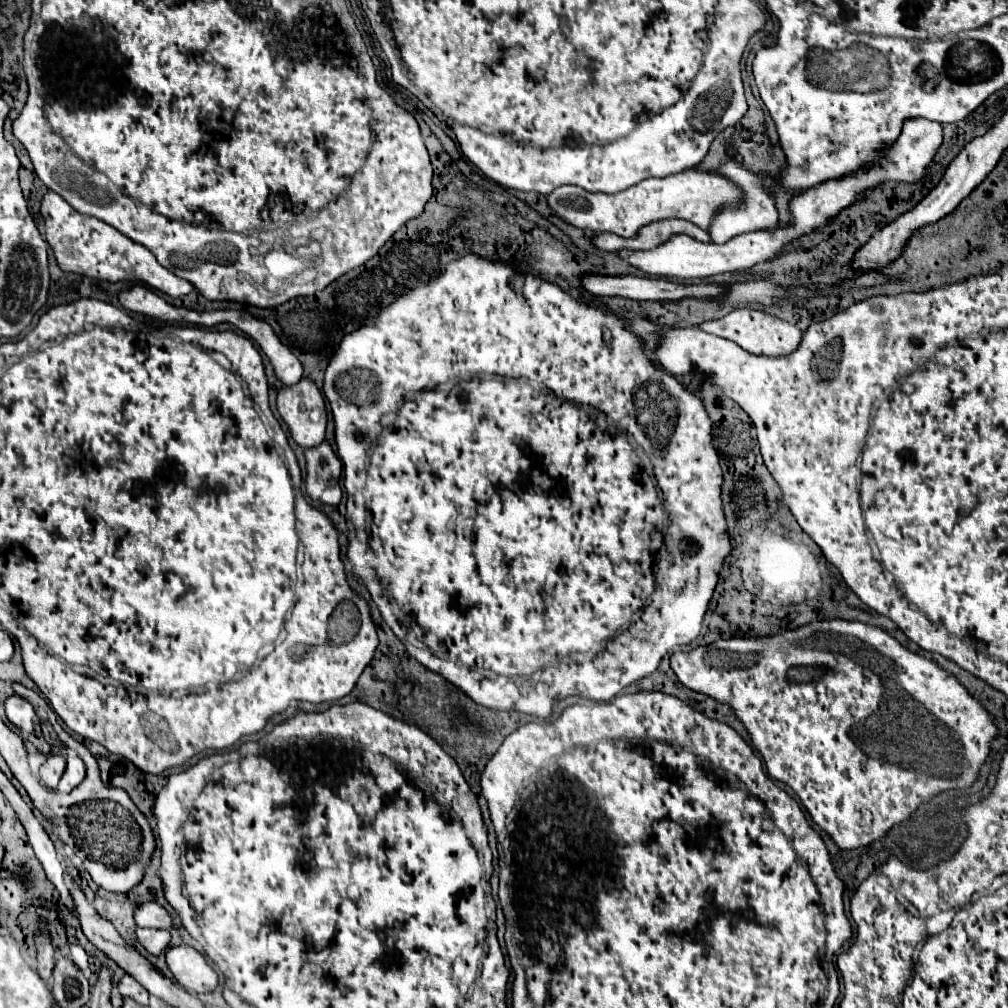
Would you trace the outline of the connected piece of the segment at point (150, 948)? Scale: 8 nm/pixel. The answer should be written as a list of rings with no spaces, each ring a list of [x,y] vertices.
[[[136,928],[138,942],[150,954],[160,954],[170,944],[170,930],[152,930],[152,928]]]

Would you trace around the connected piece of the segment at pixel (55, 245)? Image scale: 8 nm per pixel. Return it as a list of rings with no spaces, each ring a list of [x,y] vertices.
[[[52,190],[44,194],[40,202],[40,214],[46,224],[46,242],[50,244],[62,272],[98,278],[102,282],[142,282],[154,290],[168,294],[170,298],[188,296],[194,290],[188,280],[182,280],[164,266],[160,266],[148,248],[132,242],[114,226],[94,216],[84,216],[76,212],[64,198],[60,198]]]

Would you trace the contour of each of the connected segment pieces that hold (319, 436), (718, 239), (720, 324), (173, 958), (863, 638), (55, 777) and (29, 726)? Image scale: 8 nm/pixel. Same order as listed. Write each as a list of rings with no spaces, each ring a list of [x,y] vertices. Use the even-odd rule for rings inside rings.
[[[302,378],[290,388],[280,388],[276,408],[298,446],[312,448],[324,442],[326,406],[312,380]]]
[[[728,162],[728,164],[722,164],[720,174],[728,176],[730,180],[734,180],[742,190],[744,190],[744,202],[740,208],[732,208],[732,210],[726,210],[726,212],[720,212],[712,226],[710,226],[710,236],[716,244],[726,244],[728,240],[732,240],[734,236],[738,234],[746,234],[746,232],[756,232],[756,230],[774,230],[776,224],[778,224],[778,212],[776,212],[776,206],[774,206],[774,200],[770,196],[770,190],[766,190],[762,178],[754,172],[748,172],[744,166],[740,166],[738,162]]]
[[[736,308],[720,320],[704,322],[700,328],[710,334],[724,336],[724,338],[740,344],[744,350],[748,350],[752,354],[762,354],[762,356],[786,356],[798,348],[800,338],[802,338],[802,332],[796,326],[792,326],[768,312],[750,310],[750,308]]]
[[[174,946],[166,950],[166,964],[174,974],[176,982],[184,986],[190,994],[212,992],[218,984],[216,970],[206,962],[206,958],[192,946]]]
[[[820,620],[820,622],[810,622],[794,630],[784,630],[772,636],[744,636],[744,638],[728,638],[728,640],[716,640],[714,644],[700,646],[692,652],[676,652],[672,656],[672,670],[676,672],[678,680],[694,690],[702,692],[706,696],[712,696],[720,704],[730,706],[736,712],[736,718],[746,726],[748,736],[752,740],[752,746],[760,752],[760,756],[766,762],[766,770],[770,778],[790,784],[790,788],[796,792],[812,820],[834,840],[834,844],[840,850],[852,850],[860,846],[868,846],[874,840],[886,838],[886,834],[892,828],[900,828],[906,822],[914,818],[914,812],[918,810],[920,804],[930,802],[934,796],[940,796],[942,792],[948,790],[966,790],[978,780],[978,772],[982,764],[988,758],[990,744],[998,736],[998,726],[994,720],[990,720],[990,714],[986,708],[982,708],[980,700],[976,700],[952,674],[942,670],[936,662],[910,652],[904,648],[896,638],[892,638],[888,632],[882,628],[864,624],[864,622],[852,622],[852,620]],[[800,666],[818,666],[824,668],[822,676],[816,680],[808,682],[786,682],[788,680],[788,670],[790,668],[800,668]]]
[[[48,754],[46,760],[44,760],[44,764],[40,766],[42,784],[44,784],[46,788],[56,790],[58,780],[60,780],[60,776],[64,774],[64,768],[66,768],[64,756],[60,756],[60,754]]]
[[[12,694],[6,702],[6,716],[10,720],[12,726],[16,726],[24,736],[30,734],[34,730],[34,708],[30,706],[30,702],[18,694]]]

